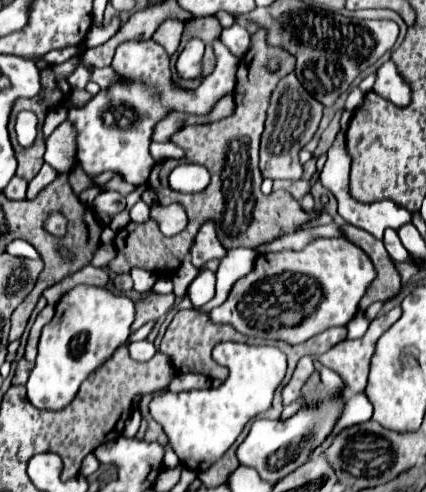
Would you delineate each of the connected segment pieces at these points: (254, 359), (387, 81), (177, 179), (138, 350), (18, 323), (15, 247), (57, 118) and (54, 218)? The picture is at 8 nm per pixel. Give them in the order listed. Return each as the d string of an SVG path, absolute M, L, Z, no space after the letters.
M236 342L216 344L212 358L230 360L230 376L220 388L188 390L188 392L160 392L150 402L152 418L164 428L168 446L176 452L180 462L194 470L206 470L234 444L244 424L266 412L272 404L274 390L286 374L286 356L276 346L248 346Z
M388 60L376 70L376 82L374 92L378 92L382 98L406 106L410 102L410 90L406 88L402 76L398 76L398 70L394 68L394 62Z
M180 164L172 170L169 177L170 188L182 194L204 192L210 184L210 174L204 166L198 164Z
M134 342L134 344L130 344L128 346L128 350L130 350L130 356L134 358L134 360L138 360L138 362L146 362L146 360L150 360L154 354L156 354L156 348L154 348L154 344L152 342Z
M24 300L24 302L14 310L14 314L12 314L10 340L18 340L18 338L22 336L22 332L24 332L24 328L26 328L26 324L28 324L28 318L30 318L30 314L32 314L34 306L36 306L36 302L38 302L38 300Z
M14 240L14 242L10 242L8 248L6 248L6 252L10 256L16 256L16 258L28 258L28 260L32 260L32 258L38 260L40 258L40 254L36 252L36 248L32 244L28 244L26 240Z
M64 106L52 108L52 110L48 112L48 116L46 116L44 126L42 126L42 134L44 134L44 138L48 138L48 136L54 132L54 128L56 128L58 124L62 124L64 120L66 120L66 108L64 108Z
M58 212L50 215L44 223L44 229L50 234L61 238L66 233L66 218Z

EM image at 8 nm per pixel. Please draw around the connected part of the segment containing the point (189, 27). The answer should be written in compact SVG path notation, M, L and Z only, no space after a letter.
M210 16L210 18L202 18L202 20L190 20L186 22L186 32L184 32L184 40L190 38L212 38L220 36L222 26L218 22L218 18Z

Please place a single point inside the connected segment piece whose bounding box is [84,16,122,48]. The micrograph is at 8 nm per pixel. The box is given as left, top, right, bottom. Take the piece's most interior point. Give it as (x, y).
(98, 35)

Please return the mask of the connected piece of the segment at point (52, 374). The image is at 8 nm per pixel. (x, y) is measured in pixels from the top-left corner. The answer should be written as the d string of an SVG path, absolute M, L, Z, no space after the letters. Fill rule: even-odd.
M76 286L56 304L56 316L44 326L36 366L30 372L26 390L36 408L62 410L68 406L80 384L98 370L130 336L134 320L134 302L128 296L112 294L106 288Z

